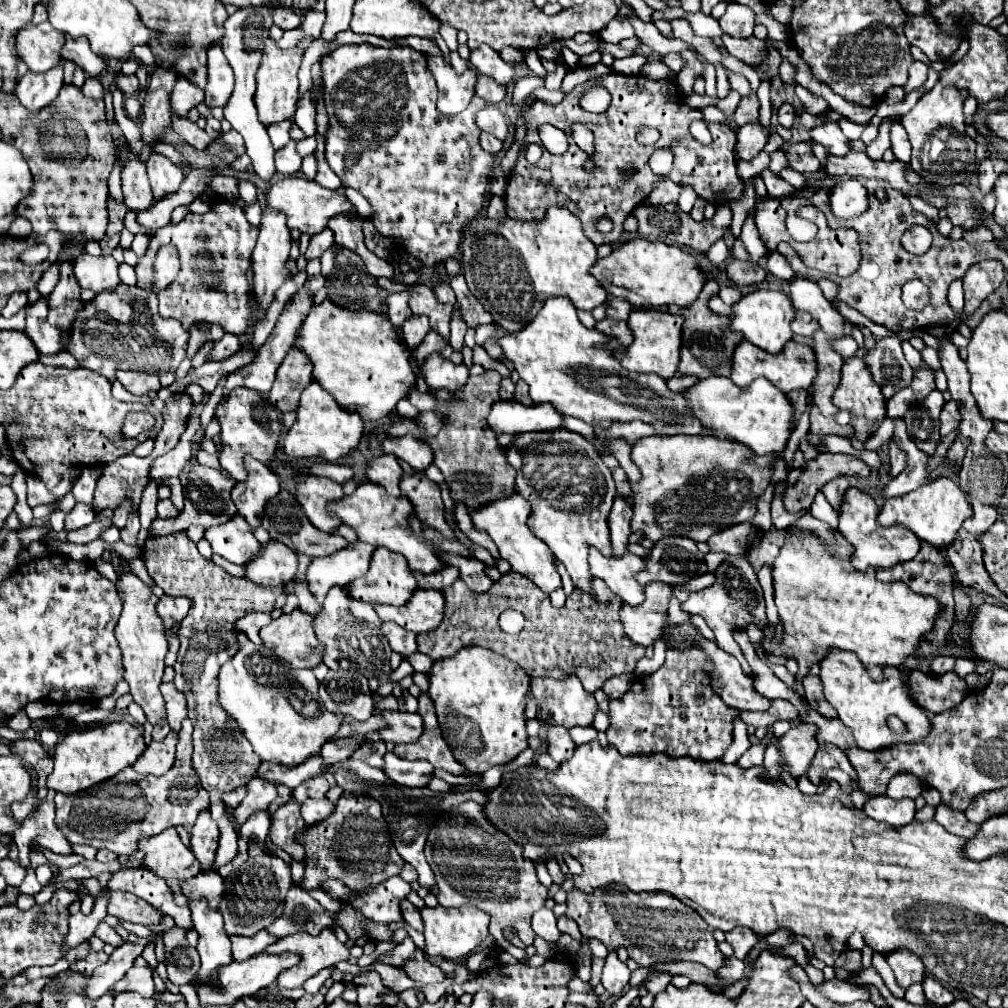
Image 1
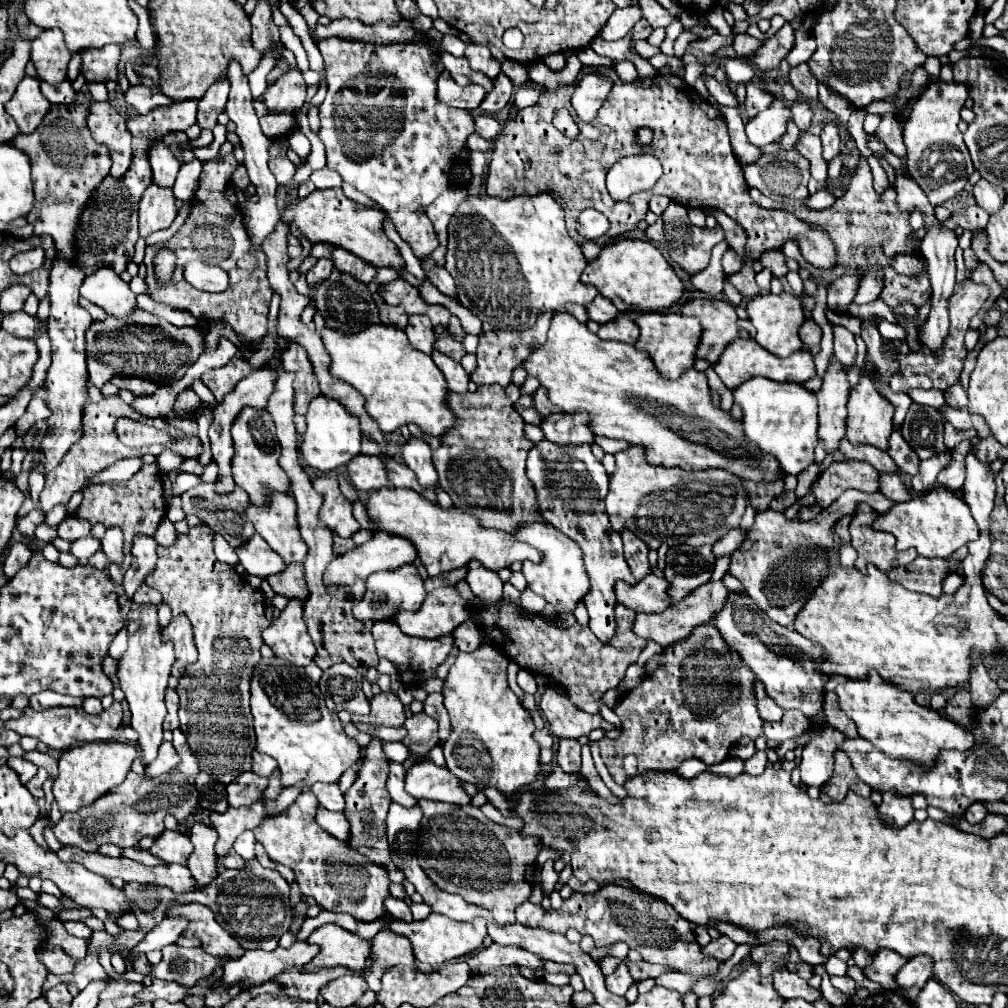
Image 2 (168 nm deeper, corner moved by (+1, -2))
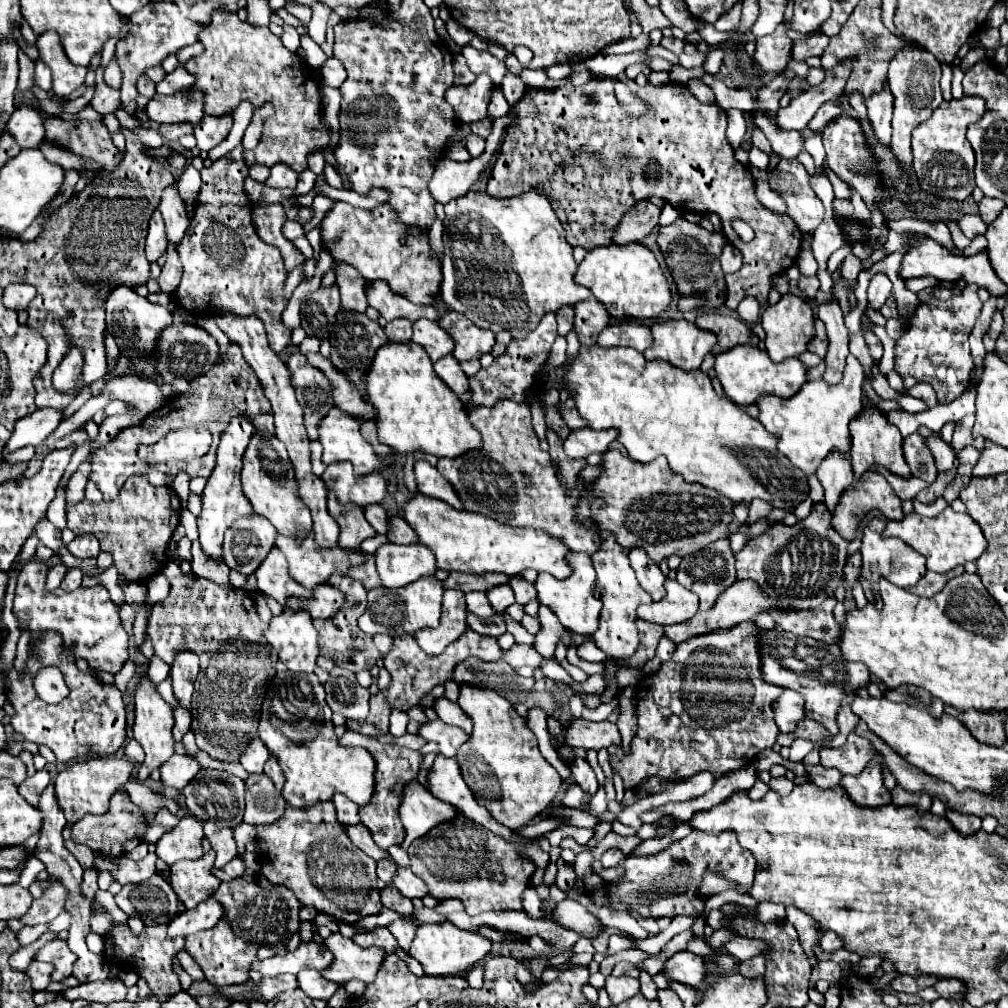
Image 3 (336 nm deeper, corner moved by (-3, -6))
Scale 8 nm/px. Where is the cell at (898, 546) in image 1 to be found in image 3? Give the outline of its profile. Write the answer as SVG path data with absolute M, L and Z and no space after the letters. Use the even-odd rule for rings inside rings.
M872 519L866 529L864 529L864 537L862 537L862 567L860 567L860 583L864 590L867 600L876 601L877 609L882 608L882 600L878 593L878 579L884 577L890 583L898 585L898 587L912 587L916 585L924 575L926 575L926 559L922 559L922 555L918 555L914 549L910 549L906 543L902 543L902 539L898 537L882 537L882 531L886 527L884 519Z

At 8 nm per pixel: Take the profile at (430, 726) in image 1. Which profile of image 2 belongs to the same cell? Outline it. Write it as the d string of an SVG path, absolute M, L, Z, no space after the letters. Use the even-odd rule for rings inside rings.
M441 692L430 693L428 699L424 701L424 713L438 719L438 735L440 744L445 742L452 730L451 720L447 710L444 707L444 697Z

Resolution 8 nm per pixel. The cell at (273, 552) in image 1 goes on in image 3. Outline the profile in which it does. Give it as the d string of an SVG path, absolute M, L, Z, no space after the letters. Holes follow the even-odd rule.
M318 585L314 587L314 597L310 599L302 599L302 597L290 597L286 601L286 607L290 609L302 609L308 611L312 617L322 617L328 619L330 615L334 615L338 611L338 607L344 603L344 595L330 587L330 585Z

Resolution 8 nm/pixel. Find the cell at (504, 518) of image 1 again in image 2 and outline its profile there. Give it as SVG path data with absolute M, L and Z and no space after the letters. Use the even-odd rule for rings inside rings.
M526 523L520 527L518 533L514 533L514 537L538 547L544 553L544 561L540 565L526 561L522 567L528 587L536 591L538 595L542 595L548 603L552 603L558 613L574 613L576 605L584 599L584 595L590 589L588 577L584 571L584 563L582 563L582 551L578 543L566 537L564 533L560 533L556 527L544 525L544 523L532 523L532 525Z

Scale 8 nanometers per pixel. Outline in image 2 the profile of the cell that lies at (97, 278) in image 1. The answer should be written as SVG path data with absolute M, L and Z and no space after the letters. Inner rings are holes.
M102 267L88 275L80 287L80 295L102 307L116 319L126 319L130 311L138 309L136 293L110 267Z

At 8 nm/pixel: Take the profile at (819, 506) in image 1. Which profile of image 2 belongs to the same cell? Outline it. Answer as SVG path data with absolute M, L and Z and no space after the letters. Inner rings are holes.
M840 543L840 565L844 569L850 569L854 567L854 561L856 561L856 553L854 553L854 547L850 543Z

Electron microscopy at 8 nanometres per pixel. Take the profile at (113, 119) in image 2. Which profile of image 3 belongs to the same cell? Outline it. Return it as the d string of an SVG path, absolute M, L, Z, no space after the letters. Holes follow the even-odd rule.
M48 117L46 139L94 159L108 173L124 159L124 153L112 143L112 135L102 121L64 121L62 117Z

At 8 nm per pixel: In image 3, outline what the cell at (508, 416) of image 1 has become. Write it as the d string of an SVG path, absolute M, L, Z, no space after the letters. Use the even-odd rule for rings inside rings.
M588 427L572 429L564 439L564 453L572 459L586 459L590 453L604 453L608 445L616 439L616 429L594 431Z

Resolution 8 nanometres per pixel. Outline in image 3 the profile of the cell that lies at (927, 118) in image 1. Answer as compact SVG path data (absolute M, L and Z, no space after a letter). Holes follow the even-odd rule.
M968 97L944 101L928 121L920 123L912 133L914 171L924 191L942 199L964 201L974 189L974 151L966 139L966 129L974 119L980 119L984 111L982 97ZM948 177L954 177L954 185L948 187Z

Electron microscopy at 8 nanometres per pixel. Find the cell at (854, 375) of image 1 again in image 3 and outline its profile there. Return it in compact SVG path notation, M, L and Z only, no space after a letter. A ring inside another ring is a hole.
M864 407L852 421L850 421L850 439L852 439L852 447L850 447L850 461L854 467L854 477L858 479L864 471L872 469L874 463L884 465L888 471L900 475L900 477L910 477L910 469L904 461L902 455L902 435L898 431L896 425L892 425L888 421L888 417L878 409L878 407Z

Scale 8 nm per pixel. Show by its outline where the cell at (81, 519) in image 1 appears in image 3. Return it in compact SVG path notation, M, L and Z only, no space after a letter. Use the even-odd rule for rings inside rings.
M84 535L84 537L76 537L72 543L68 543L68 551L80 559L96 557L100 553L100 543L94 535Z

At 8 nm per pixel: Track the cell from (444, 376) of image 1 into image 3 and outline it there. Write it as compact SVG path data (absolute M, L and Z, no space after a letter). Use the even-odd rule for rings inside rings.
M446 355L446 357L438 359L434 363L434 371L438 373L438 377L442 377L442 381L446 381L452 387L452 391L456 395L462 395L462 393L468 391L468 377L460 369L460 363L452 359L452 355Z

